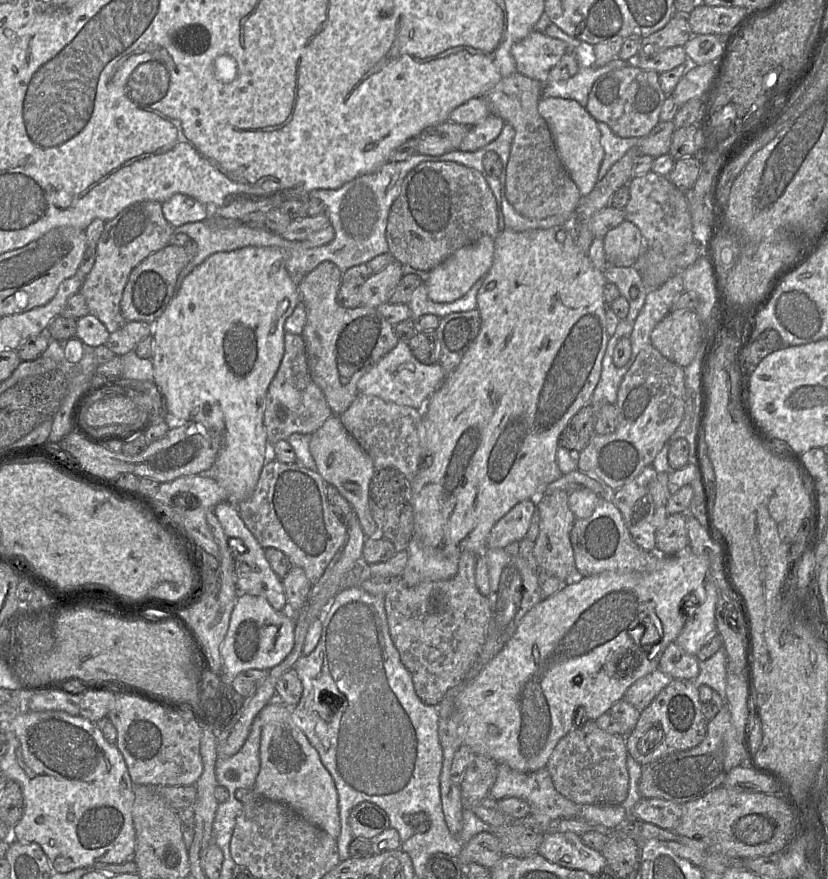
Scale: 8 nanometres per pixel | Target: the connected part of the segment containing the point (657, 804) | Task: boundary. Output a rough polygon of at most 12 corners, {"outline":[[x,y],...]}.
{"outline":[[642,798],[632,814],[644,822],[674,830],[683,804]]}

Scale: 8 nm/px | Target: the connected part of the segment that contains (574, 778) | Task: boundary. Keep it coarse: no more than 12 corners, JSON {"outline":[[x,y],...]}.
{"outline":[[594,720],[555,746],[555,789],[579,804],[621,805],[626,736]]}

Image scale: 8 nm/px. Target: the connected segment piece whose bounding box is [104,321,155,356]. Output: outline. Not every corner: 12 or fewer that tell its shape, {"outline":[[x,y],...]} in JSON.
{"outline":[[127,322],[104,345],[116,356],[154,336],[155,322]]}

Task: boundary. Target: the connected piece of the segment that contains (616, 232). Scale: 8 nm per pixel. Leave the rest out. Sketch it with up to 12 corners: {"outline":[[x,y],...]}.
{"outline":[[623,221],[604,237],[607,265],[633,267],[645,247]]}

